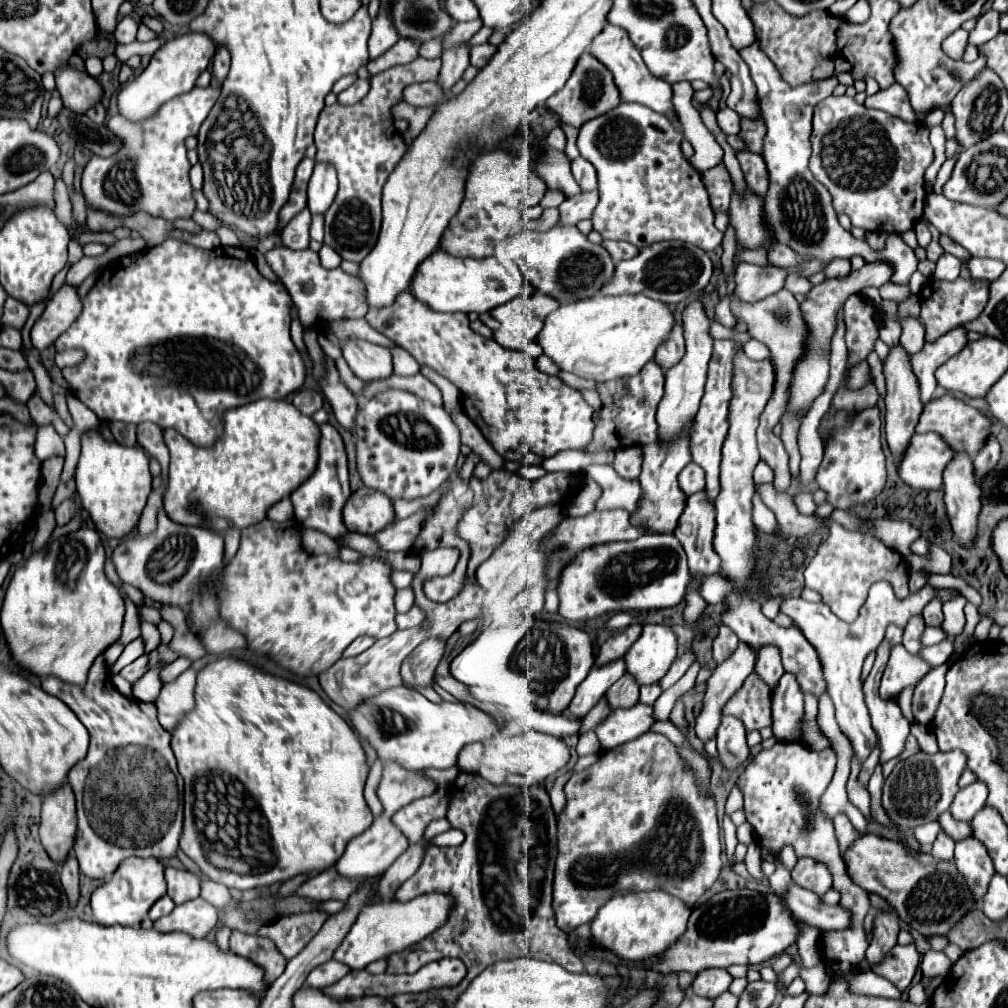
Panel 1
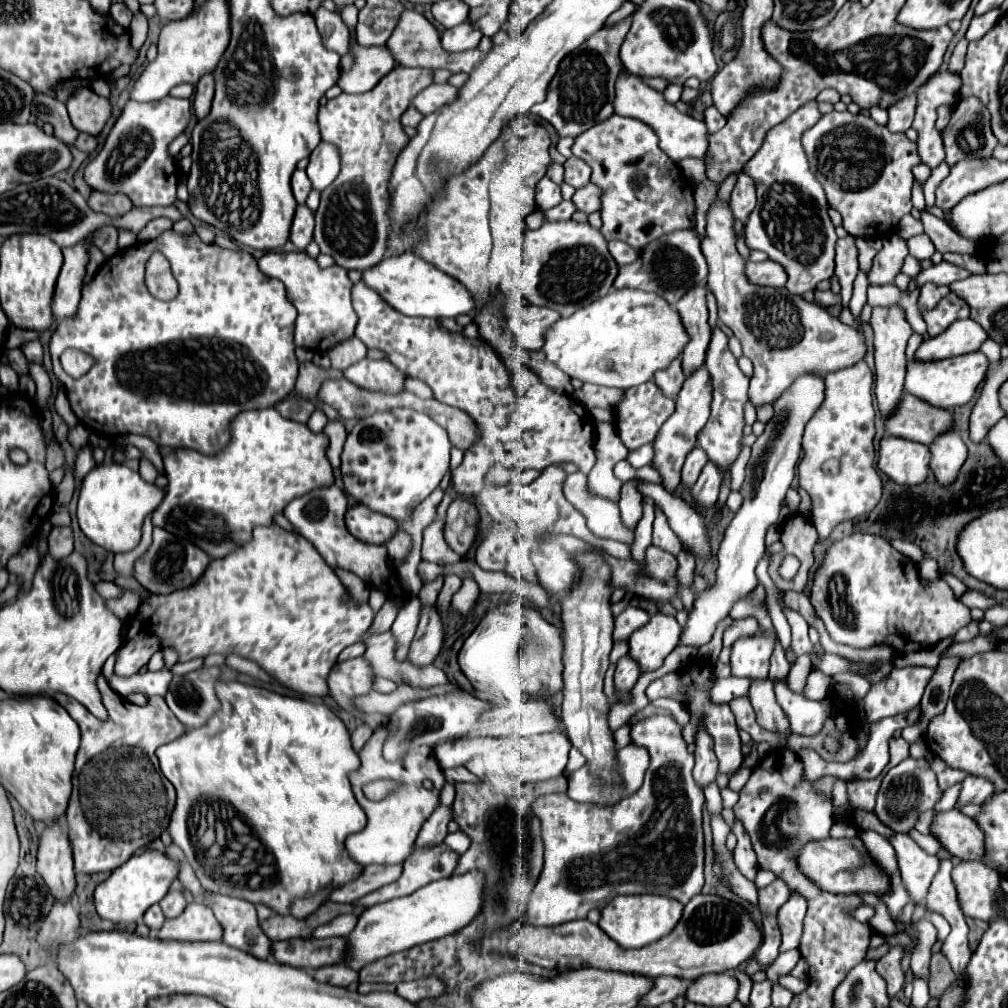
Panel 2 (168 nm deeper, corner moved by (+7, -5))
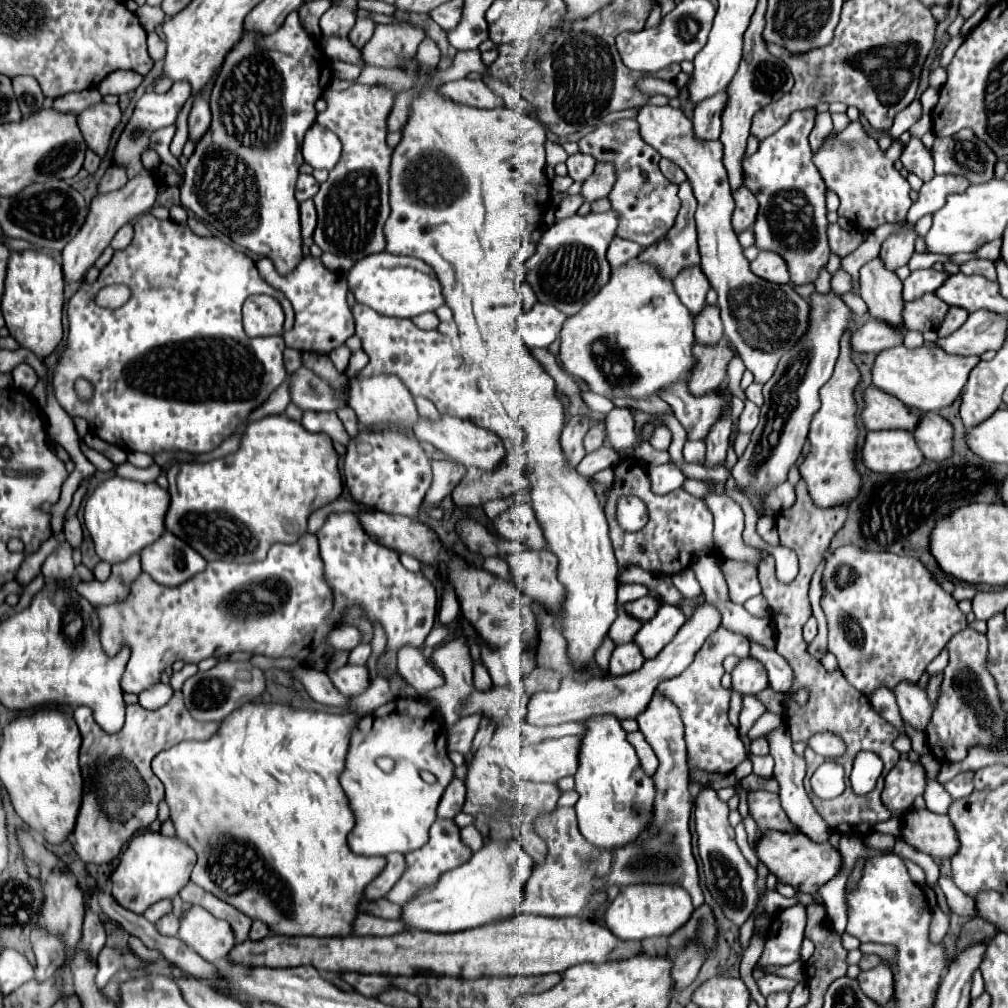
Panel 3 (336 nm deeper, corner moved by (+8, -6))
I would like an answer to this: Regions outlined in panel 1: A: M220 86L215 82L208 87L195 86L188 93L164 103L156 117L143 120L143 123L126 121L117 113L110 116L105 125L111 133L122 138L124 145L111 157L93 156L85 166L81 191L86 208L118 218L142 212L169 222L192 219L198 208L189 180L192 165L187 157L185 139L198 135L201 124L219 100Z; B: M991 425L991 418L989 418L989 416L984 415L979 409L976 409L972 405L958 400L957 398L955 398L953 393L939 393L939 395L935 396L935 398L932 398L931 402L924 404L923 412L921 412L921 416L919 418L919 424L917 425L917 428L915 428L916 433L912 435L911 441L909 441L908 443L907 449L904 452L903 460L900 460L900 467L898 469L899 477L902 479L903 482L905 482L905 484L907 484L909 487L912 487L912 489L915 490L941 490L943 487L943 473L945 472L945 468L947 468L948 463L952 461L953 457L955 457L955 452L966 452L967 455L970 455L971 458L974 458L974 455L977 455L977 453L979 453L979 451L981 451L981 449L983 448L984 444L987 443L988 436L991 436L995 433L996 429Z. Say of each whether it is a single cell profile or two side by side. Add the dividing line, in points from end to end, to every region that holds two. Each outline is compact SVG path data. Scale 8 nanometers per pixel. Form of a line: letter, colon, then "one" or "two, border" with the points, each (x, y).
A: one
B: two, border (916, 433), (928, 431), (937, 433), (954, 452)

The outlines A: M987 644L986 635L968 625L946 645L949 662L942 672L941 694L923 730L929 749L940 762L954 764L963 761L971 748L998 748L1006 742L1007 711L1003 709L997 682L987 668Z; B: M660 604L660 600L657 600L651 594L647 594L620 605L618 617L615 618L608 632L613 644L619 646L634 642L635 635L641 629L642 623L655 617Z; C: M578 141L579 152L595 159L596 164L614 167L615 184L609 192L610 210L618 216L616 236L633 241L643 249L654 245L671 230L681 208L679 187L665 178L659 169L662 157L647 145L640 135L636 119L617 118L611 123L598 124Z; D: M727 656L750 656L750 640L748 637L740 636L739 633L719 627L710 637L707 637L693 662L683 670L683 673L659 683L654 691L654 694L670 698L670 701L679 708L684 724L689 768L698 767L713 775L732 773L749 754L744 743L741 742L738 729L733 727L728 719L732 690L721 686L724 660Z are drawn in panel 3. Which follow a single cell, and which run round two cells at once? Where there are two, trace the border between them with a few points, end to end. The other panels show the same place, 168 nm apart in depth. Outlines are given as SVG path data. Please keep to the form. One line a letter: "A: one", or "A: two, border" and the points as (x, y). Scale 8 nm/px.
A: one
B: two, border (621, 607), (623, 611), (642, 622)
C: one
D: one

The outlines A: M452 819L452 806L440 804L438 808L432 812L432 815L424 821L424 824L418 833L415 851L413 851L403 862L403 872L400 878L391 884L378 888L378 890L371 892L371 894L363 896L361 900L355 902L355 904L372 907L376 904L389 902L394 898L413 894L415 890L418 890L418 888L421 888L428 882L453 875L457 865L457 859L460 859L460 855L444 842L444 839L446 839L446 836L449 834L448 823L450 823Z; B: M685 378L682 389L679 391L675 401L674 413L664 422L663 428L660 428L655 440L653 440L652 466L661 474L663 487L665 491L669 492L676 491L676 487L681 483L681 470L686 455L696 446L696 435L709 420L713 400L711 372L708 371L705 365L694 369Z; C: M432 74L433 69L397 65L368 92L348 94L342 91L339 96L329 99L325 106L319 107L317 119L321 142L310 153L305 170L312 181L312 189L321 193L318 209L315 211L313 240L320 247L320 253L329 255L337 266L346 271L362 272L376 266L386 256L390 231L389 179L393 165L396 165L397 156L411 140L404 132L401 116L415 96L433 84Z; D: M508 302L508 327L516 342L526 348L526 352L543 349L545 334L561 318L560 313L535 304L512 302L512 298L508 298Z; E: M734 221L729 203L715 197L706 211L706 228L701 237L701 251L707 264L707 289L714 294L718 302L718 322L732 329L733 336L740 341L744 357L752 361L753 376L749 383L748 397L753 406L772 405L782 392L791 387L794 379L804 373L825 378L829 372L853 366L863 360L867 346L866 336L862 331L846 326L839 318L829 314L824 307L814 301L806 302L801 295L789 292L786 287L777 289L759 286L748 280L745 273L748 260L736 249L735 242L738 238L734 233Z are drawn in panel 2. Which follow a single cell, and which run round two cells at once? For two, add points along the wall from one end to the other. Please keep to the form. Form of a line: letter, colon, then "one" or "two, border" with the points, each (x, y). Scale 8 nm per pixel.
A: two, border (443, 841), (431, 846), (415, 849)
B: one
C: two, border (321, 141), (332, 142), (340, 153), (340, 169), (337, 176), (322, 193)
D: one
E: one

